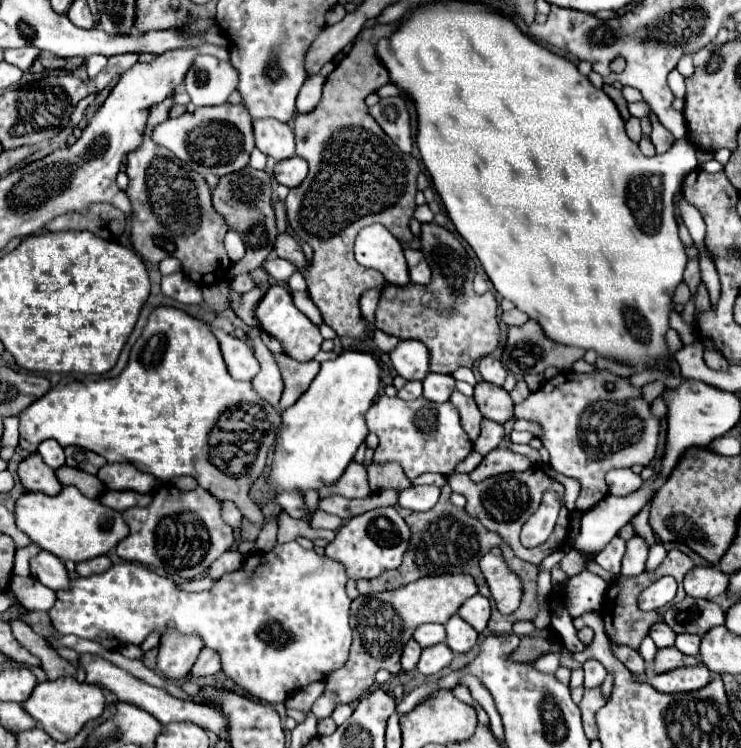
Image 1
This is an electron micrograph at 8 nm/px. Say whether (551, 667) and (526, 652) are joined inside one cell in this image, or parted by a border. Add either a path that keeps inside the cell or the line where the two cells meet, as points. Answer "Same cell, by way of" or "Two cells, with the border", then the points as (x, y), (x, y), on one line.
Two cells, with the border (531, 663), (539, 659), (542, 655)

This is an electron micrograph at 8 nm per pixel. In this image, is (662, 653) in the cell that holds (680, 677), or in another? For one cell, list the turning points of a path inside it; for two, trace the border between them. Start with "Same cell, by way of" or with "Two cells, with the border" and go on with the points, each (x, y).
Two cells, with the border (650, 672), (662, 674), (663, 672), (668, 672), (669, 670), (675, 670), (675, 668), (682, 668), (683, 666), (696, 666), (700, 663)

